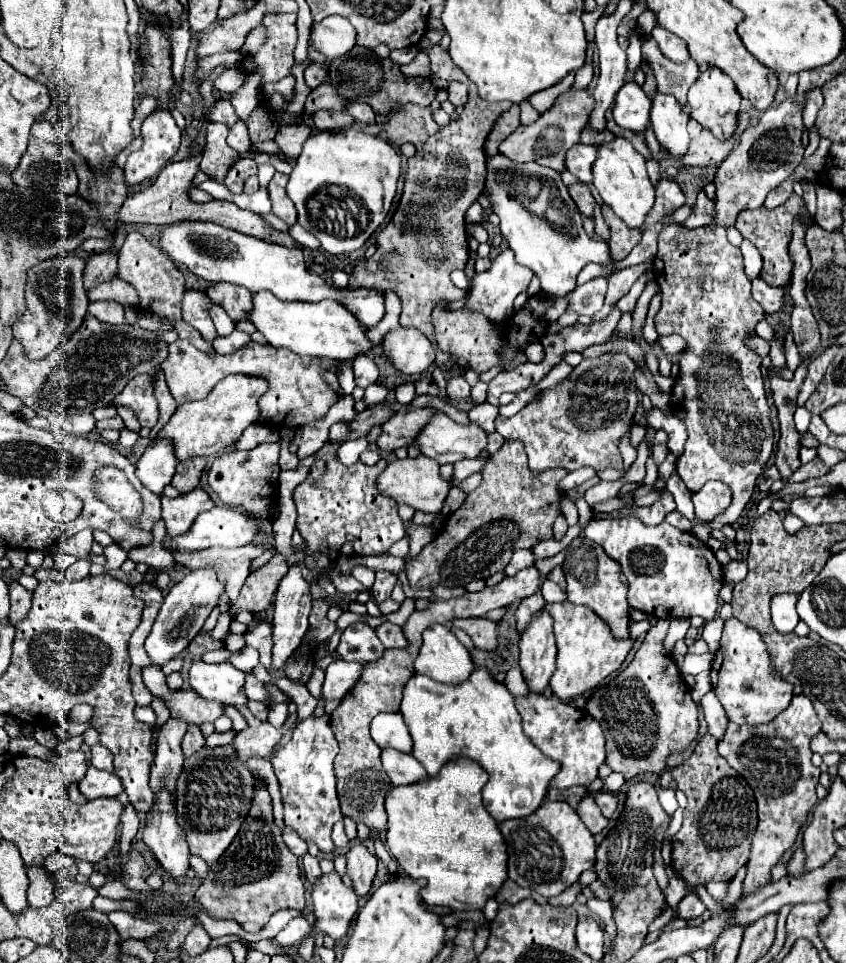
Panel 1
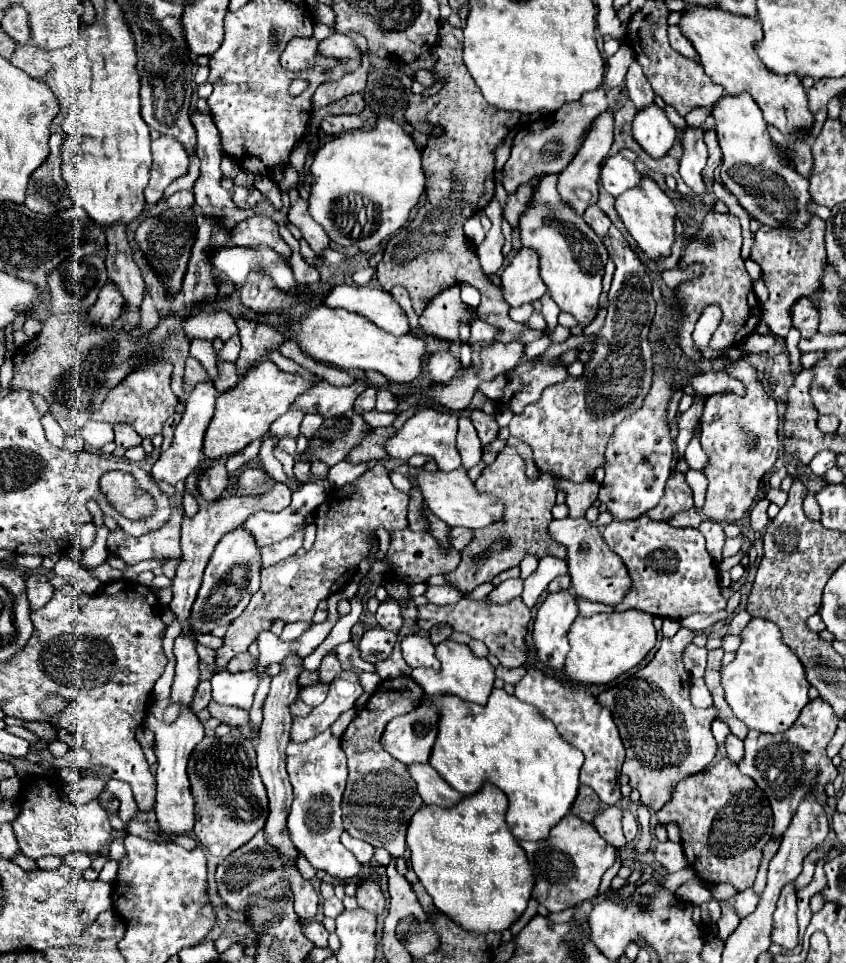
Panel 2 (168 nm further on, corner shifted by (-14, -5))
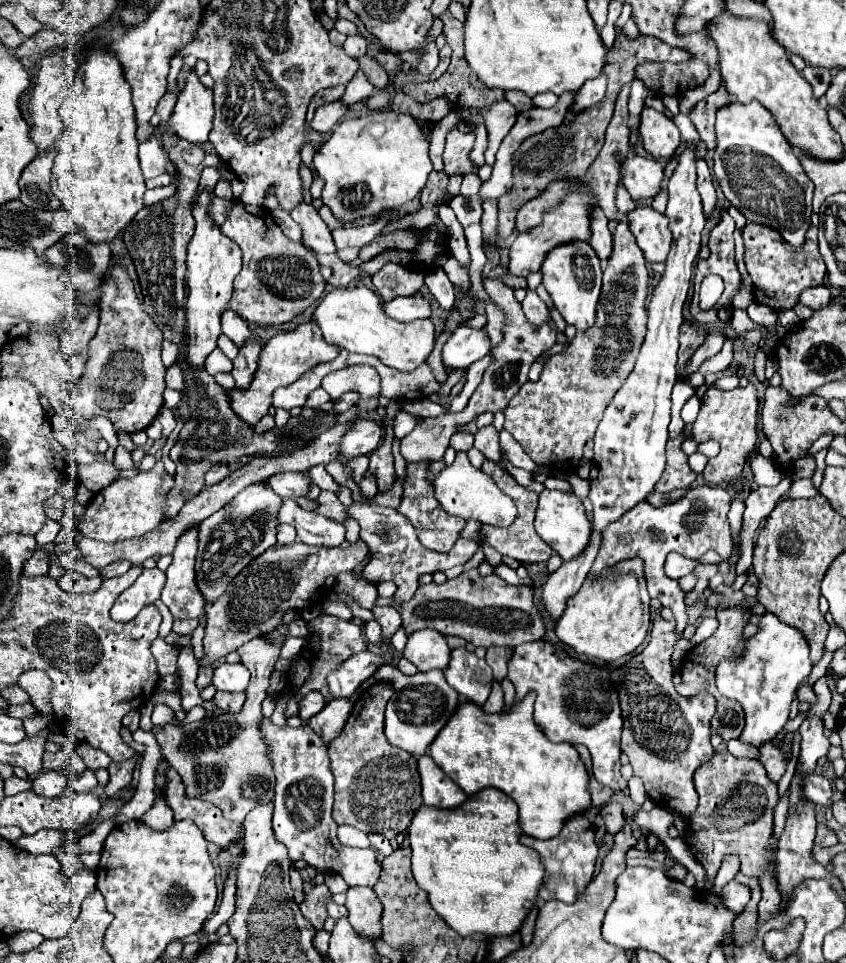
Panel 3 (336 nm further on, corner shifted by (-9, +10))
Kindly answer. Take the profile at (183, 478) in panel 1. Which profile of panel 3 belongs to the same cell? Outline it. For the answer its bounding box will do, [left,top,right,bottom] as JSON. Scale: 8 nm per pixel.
[205,463,229,485]

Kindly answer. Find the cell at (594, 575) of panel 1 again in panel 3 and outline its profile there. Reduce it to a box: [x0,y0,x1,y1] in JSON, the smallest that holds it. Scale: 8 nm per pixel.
[535,489,591,561]

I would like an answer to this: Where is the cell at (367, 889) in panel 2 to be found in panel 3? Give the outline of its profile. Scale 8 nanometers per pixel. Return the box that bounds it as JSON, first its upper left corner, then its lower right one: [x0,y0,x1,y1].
[347,887,381,941]

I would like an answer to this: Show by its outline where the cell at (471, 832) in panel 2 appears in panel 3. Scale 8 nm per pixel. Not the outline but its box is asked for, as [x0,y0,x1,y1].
[407,787,543,937]

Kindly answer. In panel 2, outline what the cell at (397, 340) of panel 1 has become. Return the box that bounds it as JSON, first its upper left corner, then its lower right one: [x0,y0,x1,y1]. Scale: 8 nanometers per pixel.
[428,350,462,382]

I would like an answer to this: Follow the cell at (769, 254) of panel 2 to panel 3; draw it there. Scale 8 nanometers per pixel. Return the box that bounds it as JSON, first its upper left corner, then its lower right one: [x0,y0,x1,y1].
[743,223,827,311]

